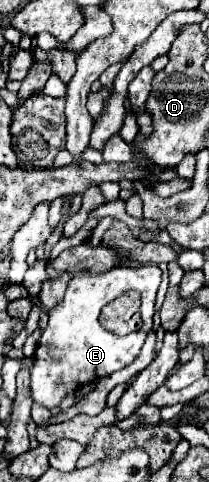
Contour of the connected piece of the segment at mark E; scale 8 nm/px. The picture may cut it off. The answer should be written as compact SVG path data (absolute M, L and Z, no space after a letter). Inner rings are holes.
M119 264L105 274L81 272L71 278L63 302L49 314L49 324L41 334L39 348L35 352L35 362L31 368L31 396L37 404L45 408L55 408L69 394L75 394L83 384L105 378L125 366L129 366L141 352L141 348L153 326L155 294L161 284L161 270L155 264L127 266ZM137 290L143 298L141 316L143 327L124 337L115 336L99 324L99 312L105 304L117 296Z

